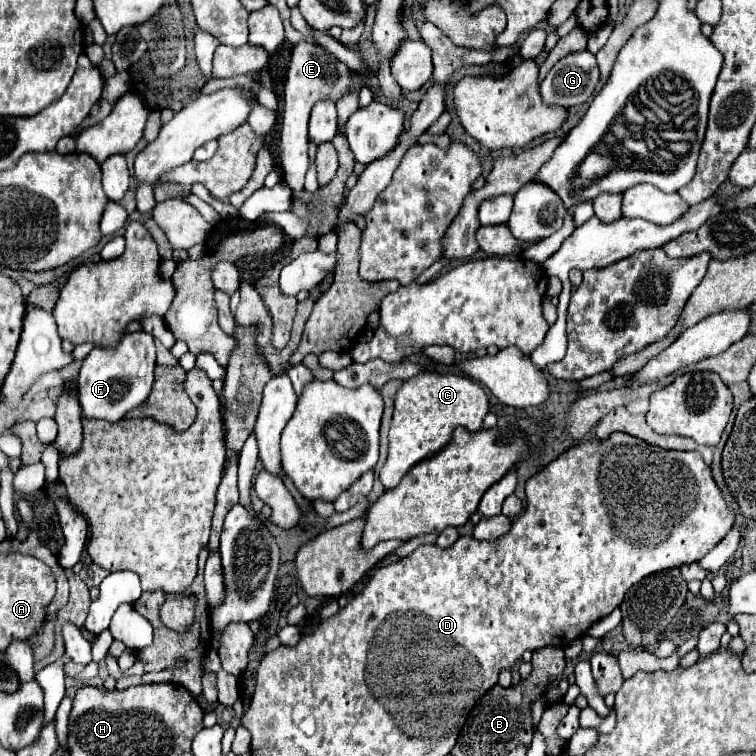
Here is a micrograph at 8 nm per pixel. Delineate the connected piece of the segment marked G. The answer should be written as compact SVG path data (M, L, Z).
M576 51L560 59L540 83L546 103L572 107L586 103L600 83L596 57L590 51Z

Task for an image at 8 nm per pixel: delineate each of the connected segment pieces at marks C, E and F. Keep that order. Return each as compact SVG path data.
M436 371L418 373L402 383L394 399L394 417L390 425L390 451L380 471L380 481L386 489L394 489L402 477L420 461L436 455L452 439L456 427L478 431L488 413L488 397L484 389L464 375L444 375Z
M302 41L294 47L288 79L284 87L284 113L280 127L280 145L278 145L278 161L284 171L284 181L292 191L304 189L304 175L308 171L308 117L318 99L338 101L342 95L352 89L352 71L338 61L330 51L316 43Z
M146 331L128 333L116 345L116 349L94 347L82 363L78 375L78 401L82 413L92 419L120 421L128 411L146 401L154 383L156 349L154 337Z

